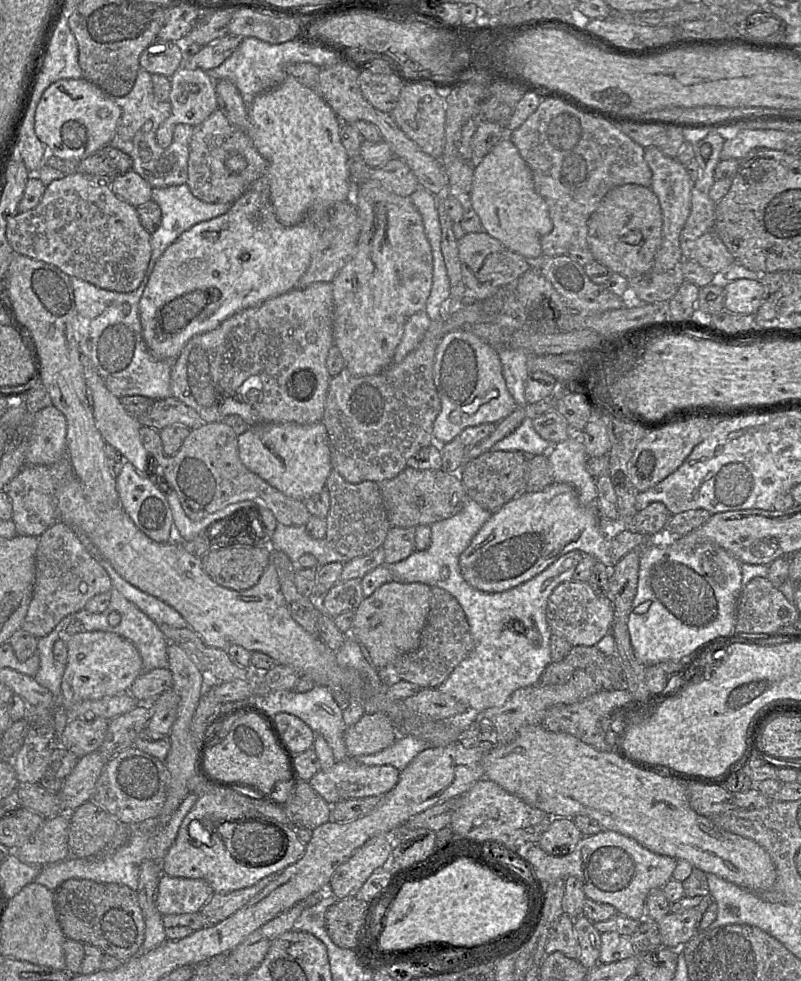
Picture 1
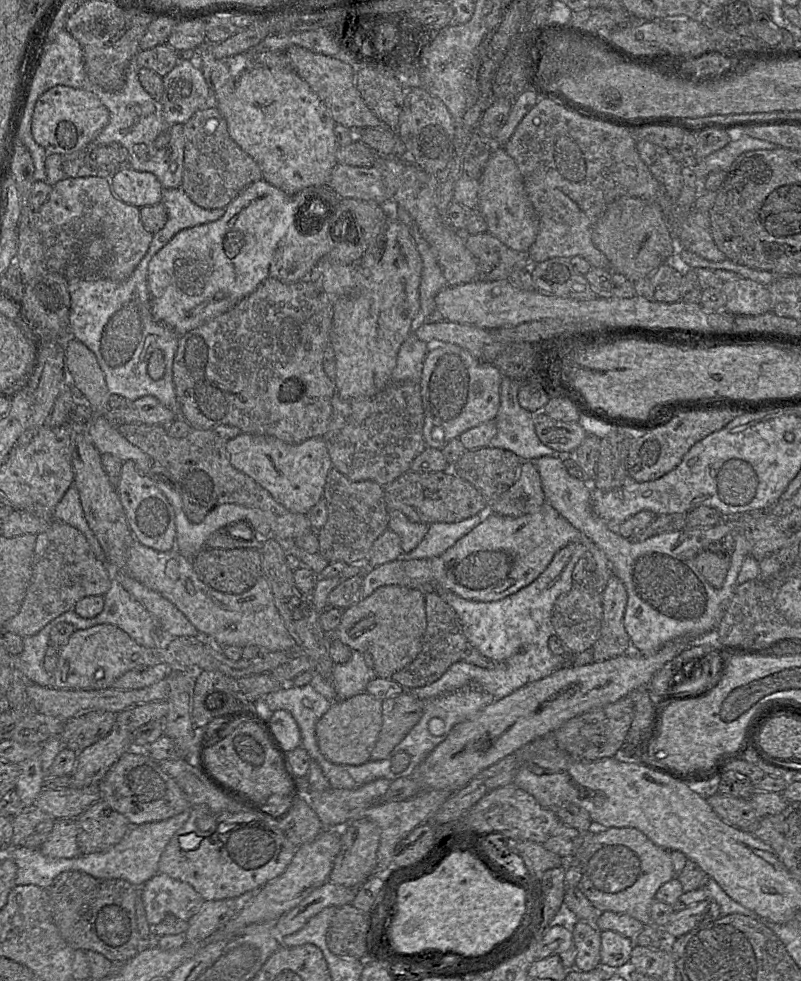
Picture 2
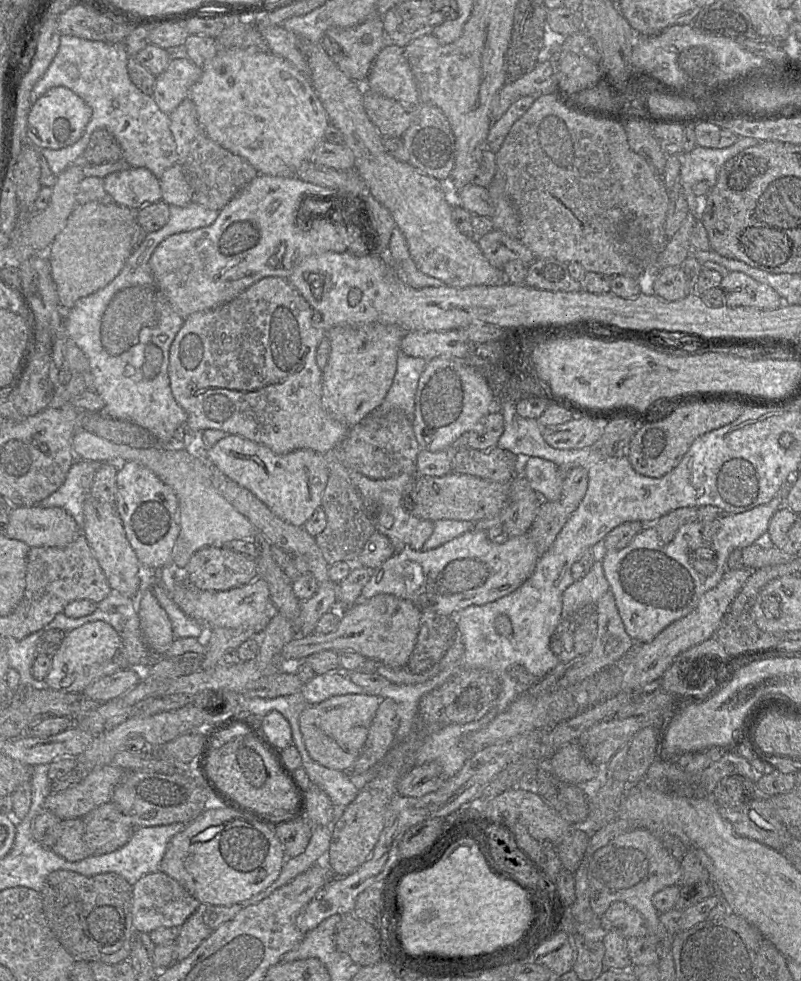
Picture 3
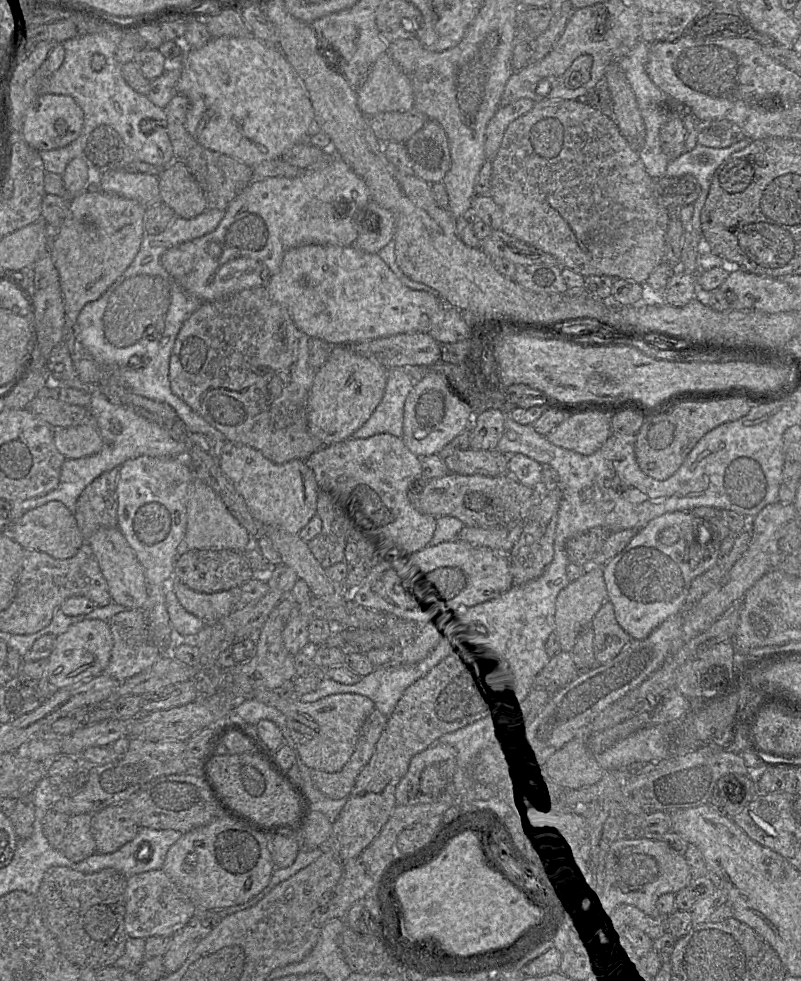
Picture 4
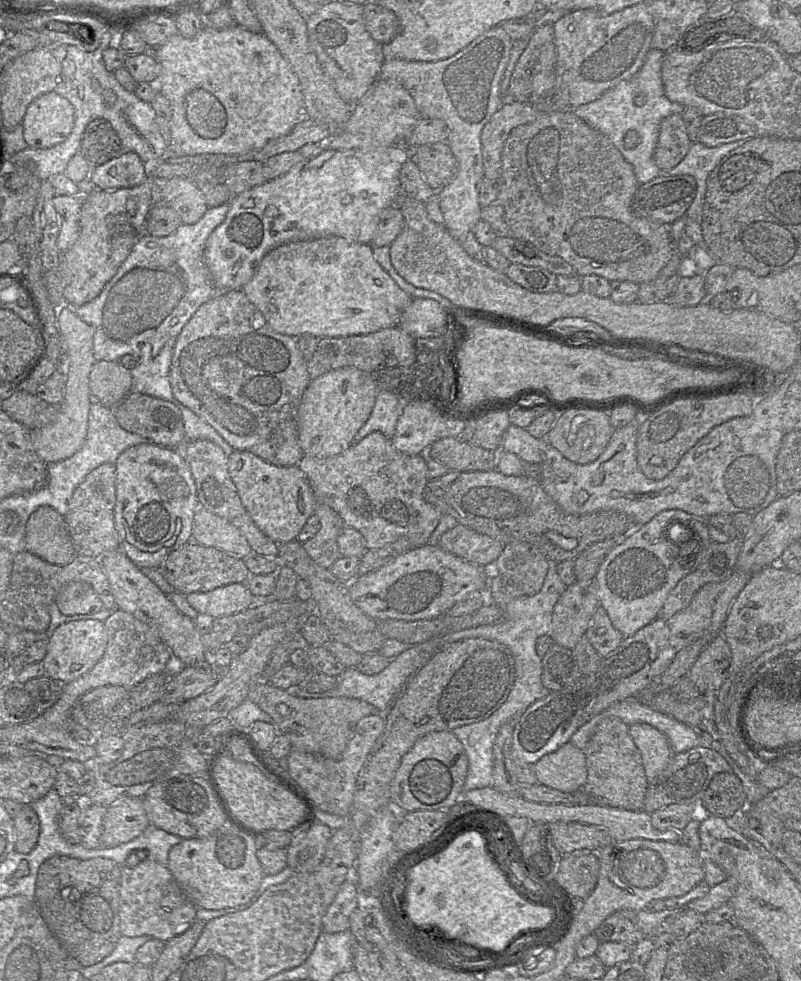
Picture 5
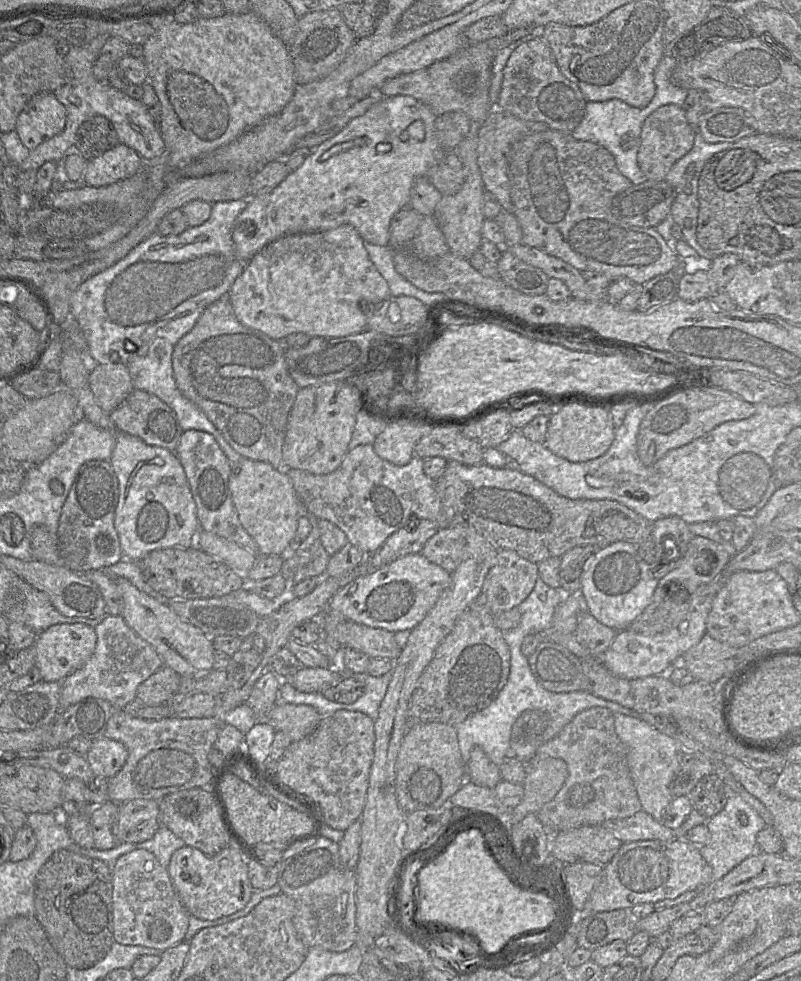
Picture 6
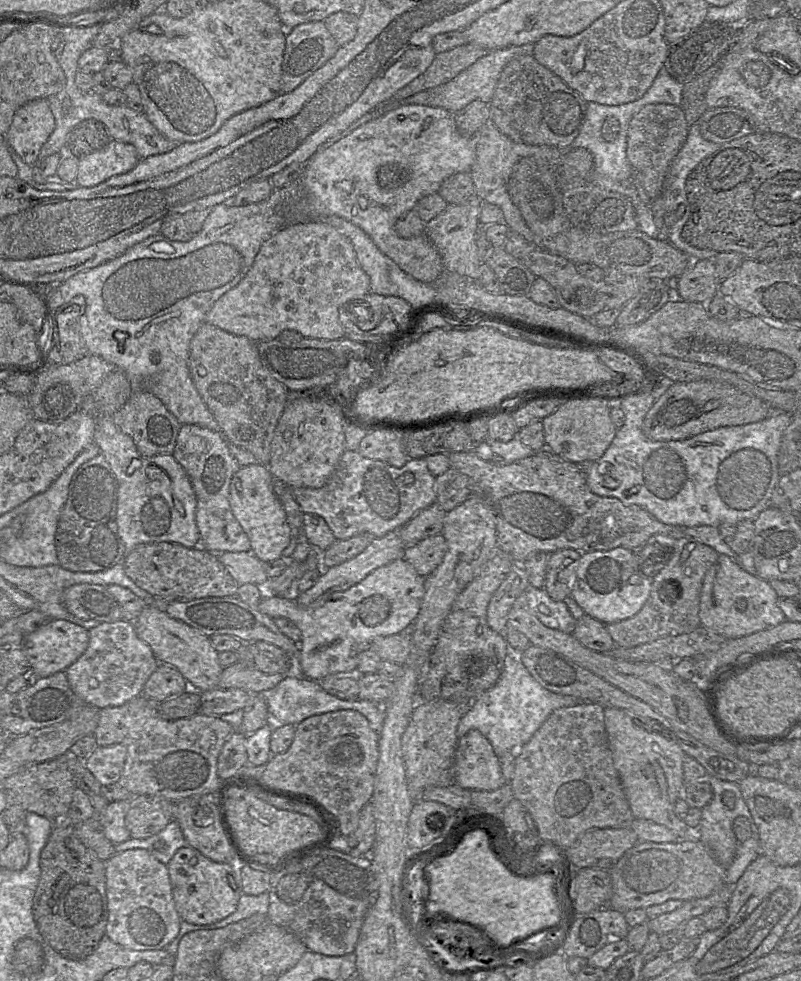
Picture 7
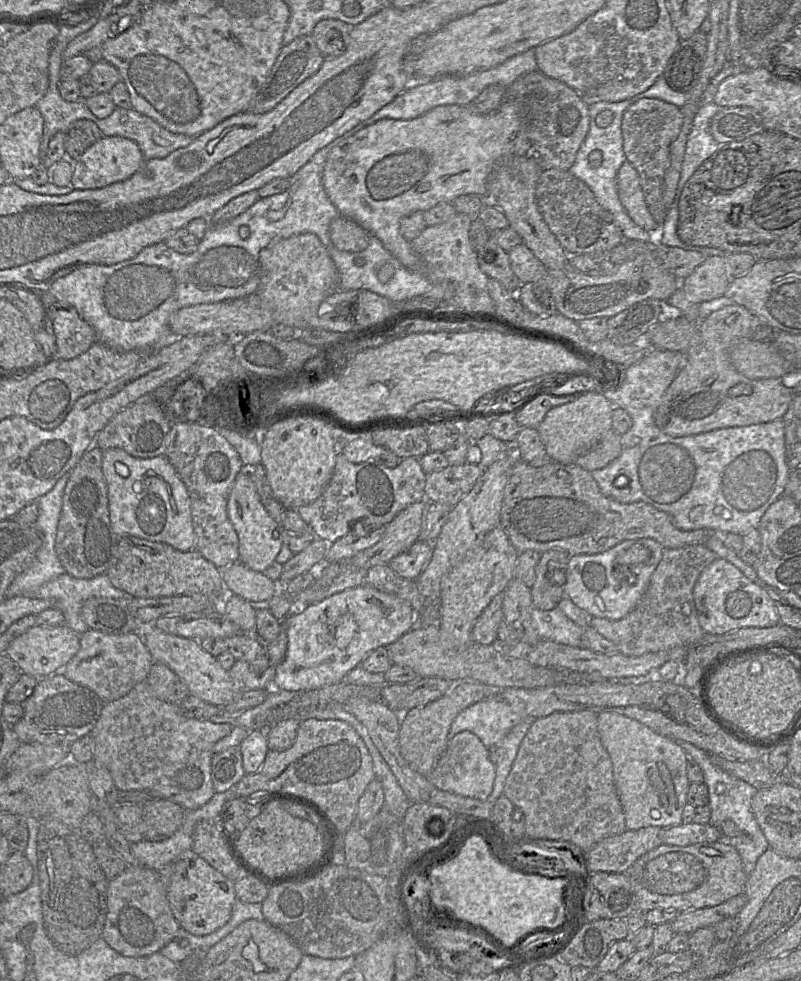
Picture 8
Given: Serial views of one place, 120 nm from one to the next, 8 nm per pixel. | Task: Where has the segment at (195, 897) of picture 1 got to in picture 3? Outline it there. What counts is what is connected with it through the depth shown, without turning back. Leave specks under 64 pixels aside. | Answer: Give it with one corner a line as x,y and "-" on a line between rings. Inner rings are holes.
162,871
144,875
132,886
133,926
137,933
150,933
159,927
181,927
200,905
179,882

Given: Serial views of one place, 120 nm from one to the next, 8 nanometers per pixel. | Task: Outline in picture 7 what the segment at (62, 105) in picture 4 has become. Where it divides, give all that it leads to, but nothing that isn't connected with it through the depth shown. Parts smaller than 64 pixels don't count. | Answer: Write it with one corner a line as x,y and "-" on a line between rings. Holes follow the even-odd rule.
35,99
15,112
4,138
12,152
27,165
34,166
42,146
54,129
55,118
48,100

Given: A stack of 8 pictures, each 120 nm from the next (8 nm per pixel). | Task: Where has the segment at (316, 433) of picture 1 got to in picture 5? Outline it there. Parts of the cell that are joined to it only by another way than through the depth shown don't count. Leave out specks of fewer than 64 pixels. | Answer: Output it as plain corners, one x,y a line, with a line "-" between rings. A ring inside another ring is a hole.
234,450
227,459
229,477
257,528
278,545
295,540
318,505
306,475
297,465
274,466
248,451

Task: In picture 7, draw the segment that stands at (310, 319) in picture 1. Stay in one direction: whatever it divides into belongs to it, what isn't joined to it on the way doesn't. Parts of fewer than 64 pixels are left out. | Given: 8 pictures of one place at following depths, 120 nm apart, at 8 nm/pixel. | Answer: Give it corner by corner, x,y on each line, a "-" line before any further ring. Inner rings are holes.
204,323
190,342
188,368
195,389
227,438
267,465
275,428
292,394
262,366
256,343

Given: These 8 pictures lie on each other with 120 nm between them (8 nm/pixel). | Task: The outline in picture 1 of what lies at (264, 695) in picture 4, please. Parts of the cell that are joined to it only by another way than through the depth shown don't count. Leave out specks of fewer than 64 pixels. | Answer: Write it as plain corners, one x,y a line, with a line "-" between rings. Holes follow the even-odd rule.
364,713
354,725
346,728
344,742
350,757
376,754
391,746
398,729
387,714

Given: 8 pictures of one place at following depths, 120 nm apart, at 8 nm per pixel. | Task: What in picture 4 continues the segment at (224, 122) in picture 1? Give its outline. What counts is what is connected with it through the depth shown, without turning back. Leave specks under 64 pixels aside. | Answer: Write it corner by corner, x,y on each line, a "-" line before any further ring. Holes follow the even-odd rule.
175,94
164,108
167,133
173,147
174,160
187,166
203,191
207,209
226,210
229,204
253,181
253,168
246,164
201,146
186,130
188,98

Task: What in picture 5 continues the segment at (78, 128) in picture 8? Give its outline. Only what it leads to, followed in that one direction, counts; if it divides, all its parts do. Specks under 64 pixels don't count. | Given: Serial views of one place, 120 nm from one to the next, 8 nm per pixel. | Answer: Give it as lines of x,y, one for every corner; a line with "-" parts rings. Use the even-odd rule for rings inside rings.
105,119
91,121
81,139
80,153
91,167
119,157
125,150
112,125

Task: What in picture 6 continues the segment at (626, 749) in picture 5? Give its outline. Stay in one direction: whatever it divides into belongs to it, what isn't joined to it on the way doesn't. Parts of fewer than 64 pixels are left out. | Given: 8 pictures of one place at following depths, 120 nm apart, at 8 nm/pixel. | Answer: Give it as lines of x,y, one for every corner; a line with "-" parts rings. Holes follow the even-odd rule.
592,707
576,714
560,732
536,750
533,761
559,758
567,765
567,778
555,795
537,812
537,818
549,834
580,826
601,825
607,820
626,818
642,810
627,764
627,747
619,739
614,726
614,713
605,707

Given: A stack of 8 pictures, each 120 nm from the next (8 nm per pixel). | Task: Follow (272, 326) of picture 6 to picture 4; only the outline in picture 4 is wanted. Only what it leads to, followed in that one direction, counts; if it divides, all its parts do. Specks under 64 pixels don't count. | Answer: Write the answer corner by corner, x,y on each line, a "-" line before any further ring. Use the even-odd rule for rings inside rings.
307,244
292,248
284,254
278,272
269,279
266,287
271,298
287,309
299,330
309,337
322,339
332,346
354,344
355,342
369,341
402,333
429,333
432,327
443,319
445,306
448,306
439,296
425,291
413,290
405,286
377,253
366,253
355,246
341,247
336,245

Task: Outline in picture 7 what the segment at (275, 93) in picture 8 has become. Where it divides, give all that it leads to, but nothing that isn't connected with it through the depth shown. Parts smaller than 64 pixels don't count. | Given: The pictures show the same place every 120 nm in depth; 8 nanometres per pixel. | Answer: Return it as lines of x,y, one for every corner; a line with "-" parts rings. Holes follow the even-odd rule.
323,21
303,23
294,27
286,35
280,94
287,94
297,88
332,58
339,48

